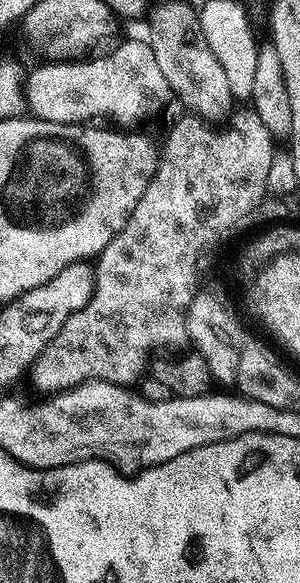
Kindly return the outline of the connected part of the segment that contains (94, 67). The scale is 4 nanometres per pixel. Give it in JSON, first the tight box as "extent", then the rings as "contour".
{"extent":[23,39,174,127],"contour":[[[145,39],[116,45],[108,50],[106,57],[93,55],[79,61],[41,63],[30,77],[28,74],[23,89],[28,112],[38,121],[64,125],[97,123],[100,117],[106,117],[109,120],[106,122],[117,127],[137,127],[148,117],[159,116],[174,95],[155,59],[155,51],[151,51]]]}

